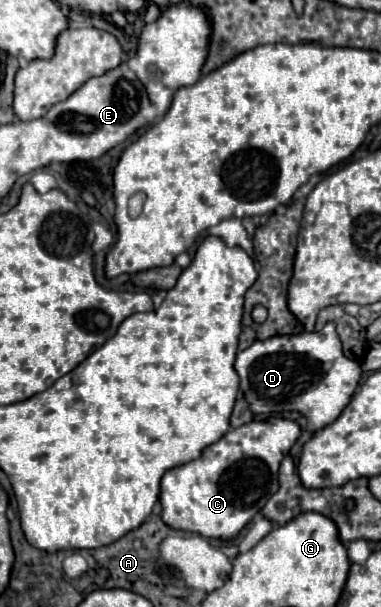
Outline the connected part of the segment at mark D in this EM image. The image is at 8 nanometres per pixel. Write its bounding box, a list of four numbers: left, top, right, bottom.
[234,321,362,433]

